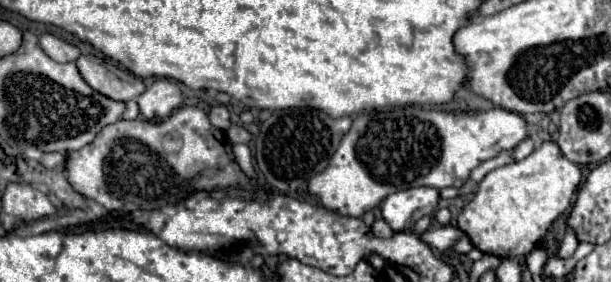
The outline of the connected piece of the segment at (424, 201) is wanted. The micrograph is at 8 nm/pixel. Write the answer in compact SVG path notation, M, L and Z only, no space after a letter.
M430 186L400 190L384 200L382 218L390 224L394 232L402 232L412 220L432 214L438 200L440 192Z

